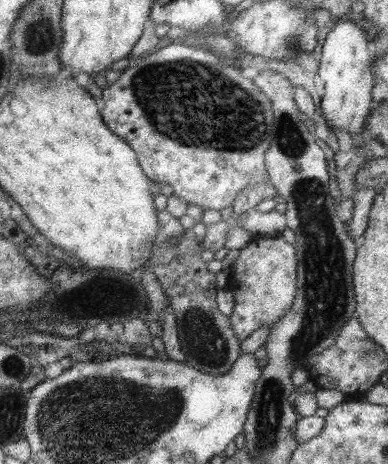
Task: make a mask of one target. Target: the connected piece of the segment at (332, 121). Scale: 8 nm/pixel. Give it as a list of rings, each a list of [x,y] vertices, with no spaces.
[[[349,20],[334,22],[335,26],[327,29],[323,47],[320,49],[318,75],[324,84],[324,93],[320,108],[326,125],[335,133],[341,130],[351,137],[361,137],[365,121],[371,109],[371,69],[369,69],[369,51],[367,35],[363,28]]]

